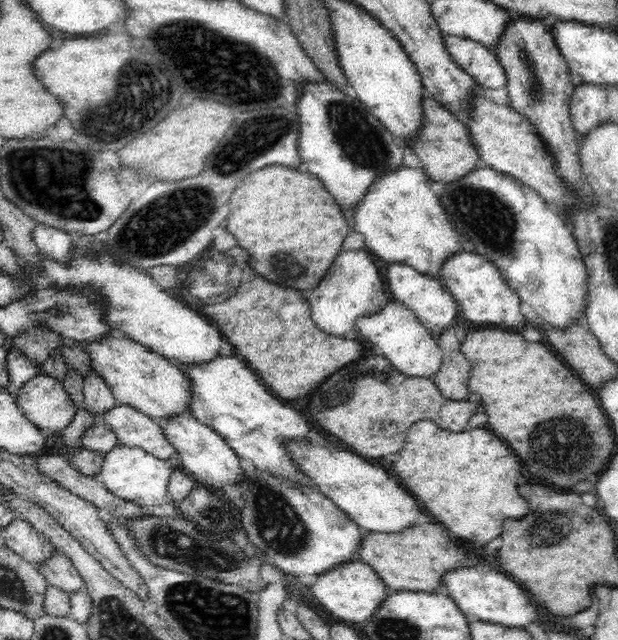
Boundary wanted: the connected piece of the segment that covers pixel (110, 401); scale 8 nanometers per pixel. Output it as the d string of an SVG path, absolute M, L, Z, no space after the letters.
M90 370L84 376L83 397L83 408L93 412L95 416L103 415L116 406L116 397L95 370Z

